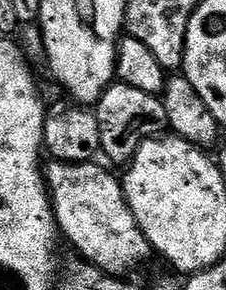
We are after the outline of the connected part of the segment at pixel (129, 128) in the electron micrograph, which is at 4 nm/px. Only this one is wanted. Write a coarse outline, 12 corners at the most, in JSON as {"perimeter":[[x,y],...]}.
{"perimeter":[[112,83],[93,110],[102,154],[130,163],[168,130],[162,98]]}

